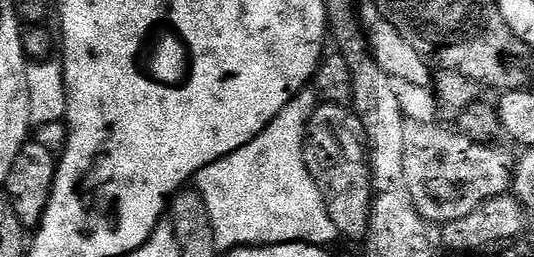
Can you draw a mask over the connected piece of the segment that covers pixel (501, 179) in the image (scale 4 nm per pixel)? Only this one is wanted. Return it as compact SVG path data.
M412 119L405 125L405 185L413 197L419 215L428 224L442 225L457 221L480 207L487 199L508 194L513 183L513 163L507 160L499 145L470 143L458 130L435 123L418 123Z

